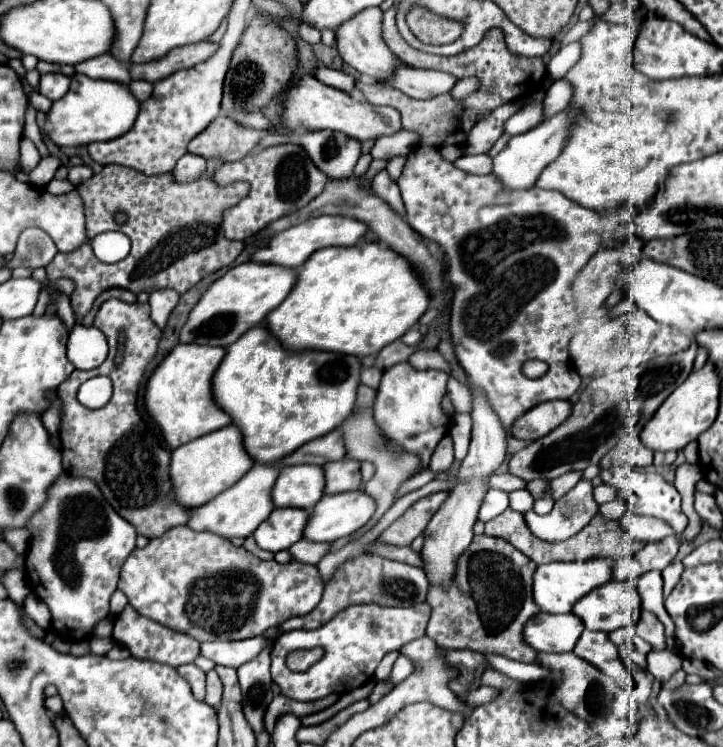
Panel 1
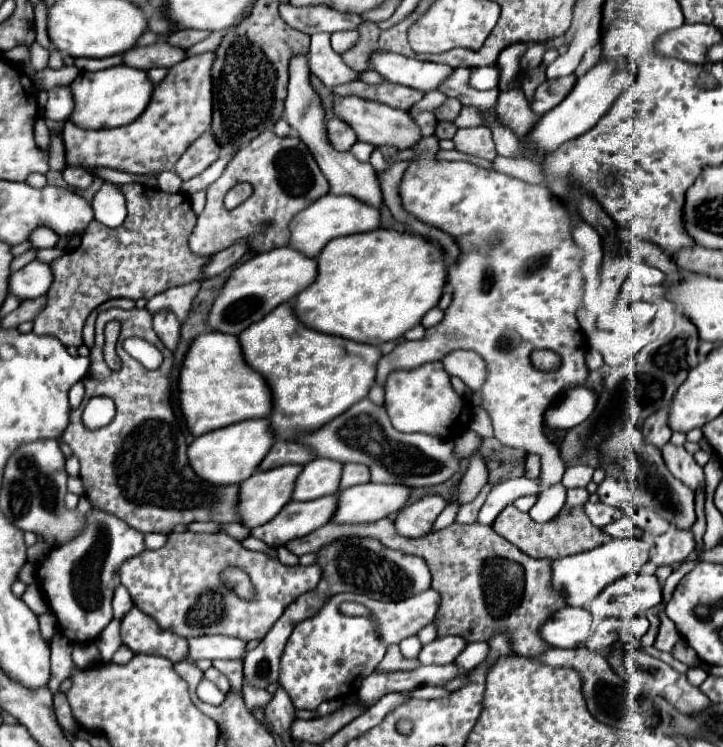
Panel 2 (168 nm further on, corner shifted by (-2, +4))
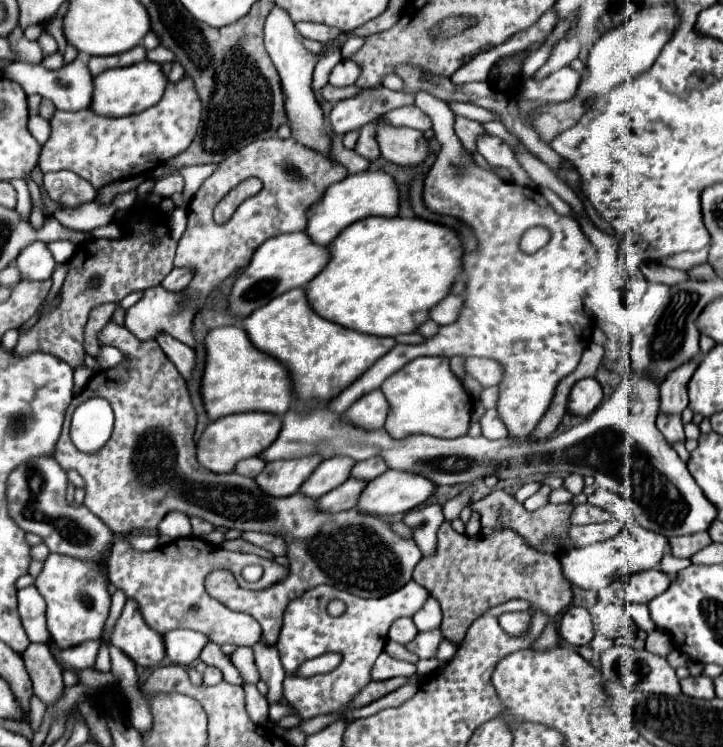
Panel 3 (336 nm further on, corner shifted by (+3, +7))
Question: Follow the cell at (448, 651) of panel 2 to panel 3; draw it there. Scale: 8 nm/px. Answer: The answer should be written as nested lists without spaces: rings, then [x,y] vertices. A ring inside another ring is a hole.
[[[437,628],[437,630],[429,630],[429,632],[419,632],[417,638],[407,644],[407,648],[411,652],[415,652],[421,660],[427,660],[427,658],[435,658],[441,642],[443,642],[443,636],[441,636],[441,630]]]

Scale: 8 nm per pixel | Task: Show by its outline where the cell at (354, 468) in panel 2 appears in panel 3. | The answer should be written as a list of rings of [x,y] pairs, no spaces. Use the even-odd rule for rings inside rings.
[[[375,456],[375,458],[369,458],[369,460],[361,460],[361,462],[355,462],[353,470],[351,470],[351,478],[359,478],[359,480],[373,480],[377,478],[379,474],[383,474],[387,468],[385,468],[385,462]]]

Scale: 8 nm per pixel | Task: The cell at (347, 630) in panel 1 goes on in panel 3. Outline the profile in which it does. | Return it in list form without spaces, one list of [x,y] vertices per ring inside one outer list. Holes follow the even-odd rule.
[[[411,580],[409,584],[405,584],[405,588],[399,588],[397,592],[377,600],[359,598],[345,590],[337,590],[335,586],[317,586],[305,592],[305,596],[293,600],[285,610],[283,628],[277,642],[281,664],[285,668],[285,682],[283,682],[285,700],[299,712],[303,720],[343,708],[363,686],[371,682],[369,680],[371,666],[383,652],[391,624],[397,618],[415,616],[423,608],[427,598],[429,592]],[[333,598],[339,598],[347,604],[347,612],[337,618],[327,614],[327,604]],[[339,646],[343,646],[343,662],[333,672],[309,678],[295,674],[305,660],[317,658],[323,652],[339,652]]]

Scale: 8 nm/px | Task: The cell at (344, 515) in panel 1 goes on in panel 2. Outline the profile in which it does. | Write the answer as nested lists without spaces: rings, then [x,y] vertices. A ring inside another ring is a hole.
[[[366,483],[338,493],[334,523],[368,523],[400,511],[410,497],[410,489],[392,483]]]

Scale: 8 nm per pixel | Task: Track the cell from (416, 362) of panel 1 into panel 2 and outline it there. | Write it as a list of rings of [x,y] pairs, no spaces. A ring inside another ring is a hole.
[[[452,351],[442,363],[450,375],[460,377],[472,391],[478,391],[486,381],[486,363],[474,351]]]

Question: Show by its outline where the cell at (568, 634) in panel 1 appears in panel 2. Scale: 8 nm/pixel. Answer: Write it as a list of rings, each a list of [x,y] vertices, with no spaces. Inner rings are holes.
[[[564,607],[554,617],[550,617],[542,627],[542,637],[552,647],[582,647],[590,635],[592,615],[586,609]]]

